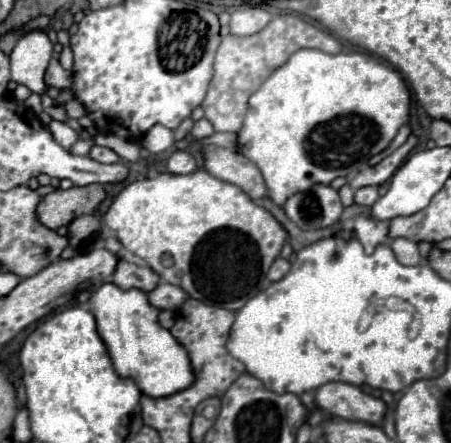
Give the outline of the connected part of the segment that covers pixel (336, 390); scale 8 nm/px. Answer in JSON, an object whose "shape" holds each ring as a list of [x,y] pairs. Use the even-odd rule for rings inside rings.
{"shape":[[[325,383],[315,391],[315,401],[319,407],[331,415],[349,419],[349,421],[367,421],[381,423],[387,411],[383,399],[363,393],[357,385],[349,383]]]}

